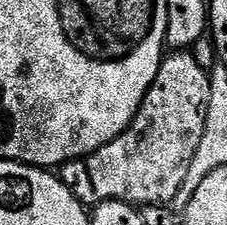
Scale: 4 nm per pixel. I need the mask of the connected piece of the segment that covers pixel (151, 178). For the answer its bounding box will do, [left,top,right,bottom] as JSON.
[58,51,210,207]

